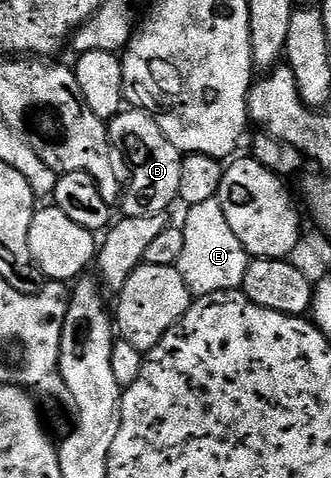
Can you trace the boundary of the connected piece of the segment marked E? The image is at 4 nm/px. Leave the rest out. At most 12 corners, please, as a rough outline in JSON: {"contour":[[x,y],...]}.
{"contour":[[218,198],[187,207],[192,296],[242,288],[249,256]]}

